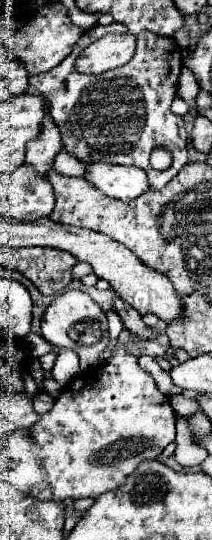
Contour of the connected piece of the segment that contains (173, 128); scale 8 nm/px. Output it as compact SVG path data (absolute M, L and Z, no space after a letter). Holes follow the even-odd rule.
M120 22L108 26L92 26L82 34L82 44L76 42L68 58L56 68L30 76L30 92L40 92L50 100L50 116L62 132L64 148L82 162L110 162L110 164L134 164L142 168L150 178L150 188L164 188L188 162L186 144L188 134L184 120L172 114L170 104L178 88L178 76L182 68L182 54L174 38L156 36L152 32L140 32L136 36L134 68L114 68L100 76L84 76L74 68L74 60L88 40L98 40L104 34L126 34L128 30ZM154 148L164 148L172 156L168 170L154 170L150 166L150 154Z

